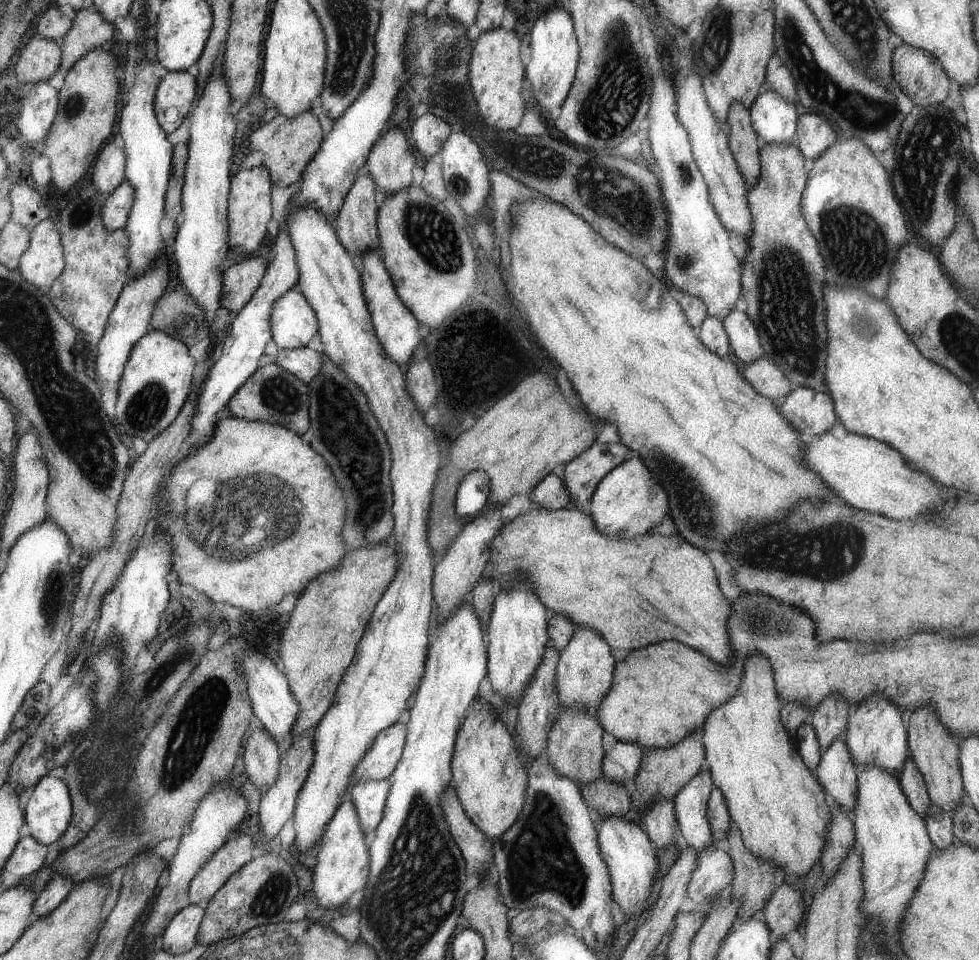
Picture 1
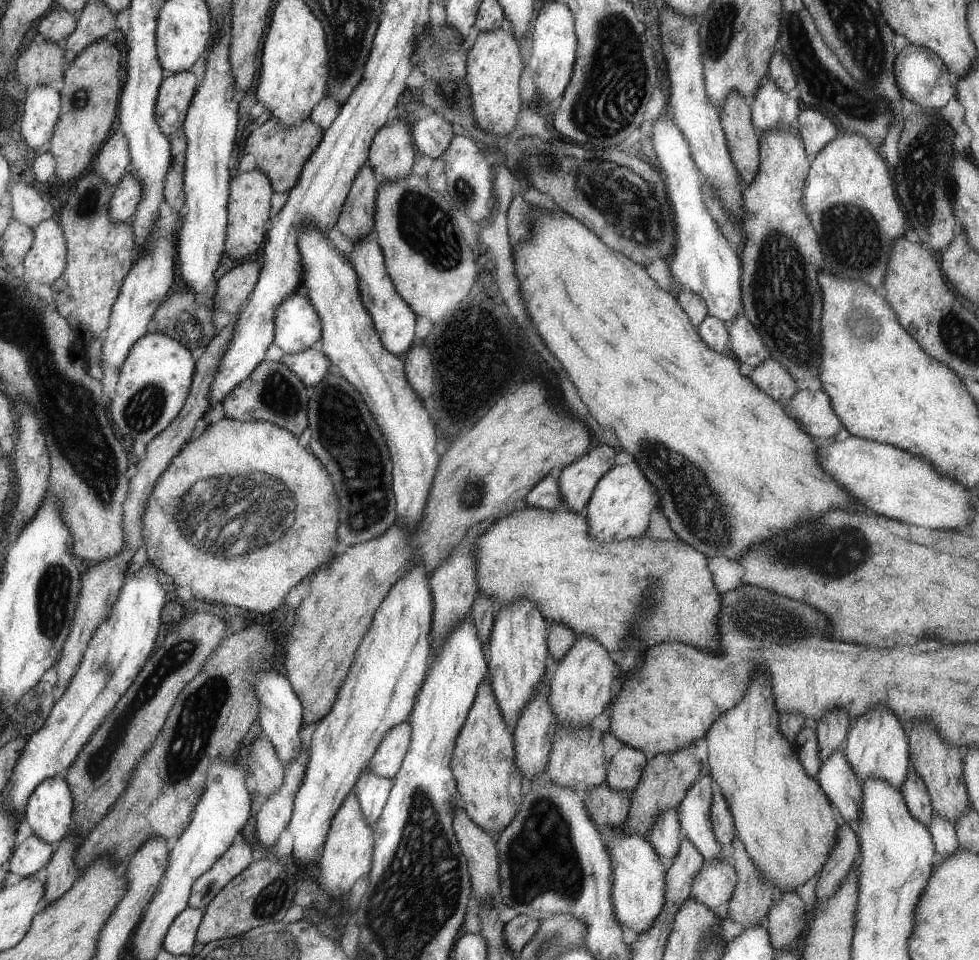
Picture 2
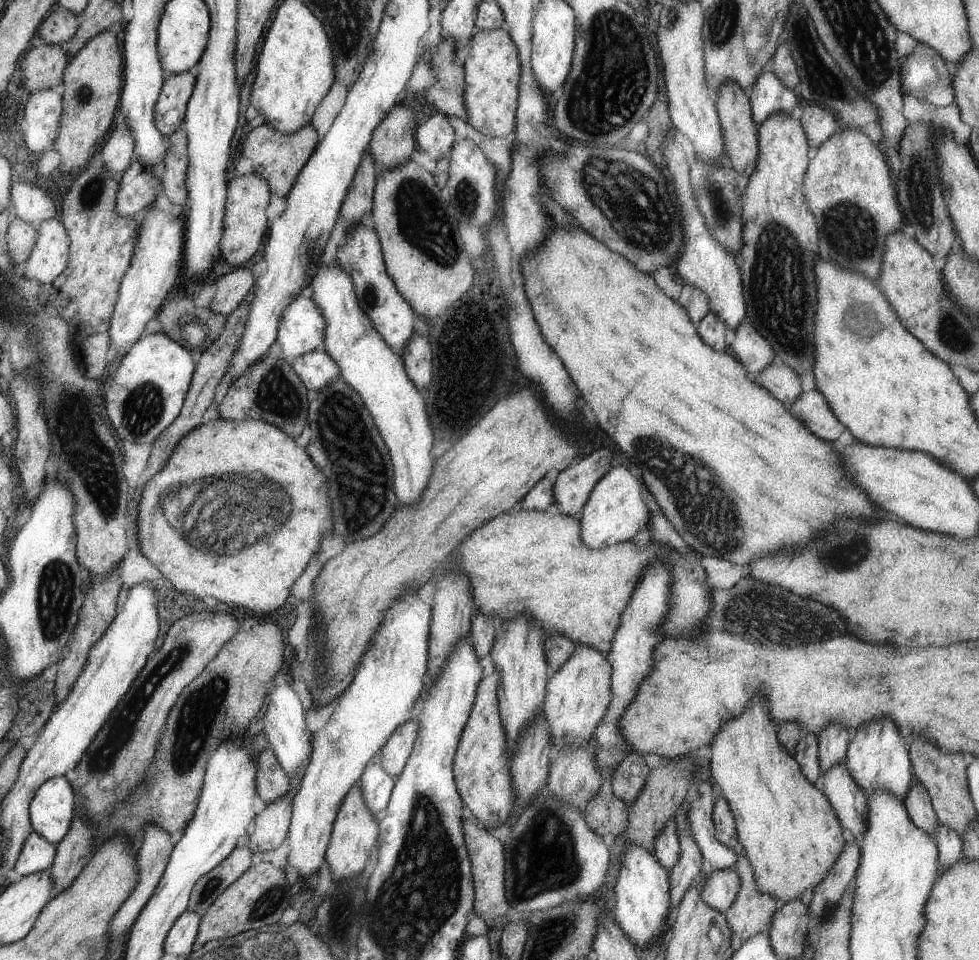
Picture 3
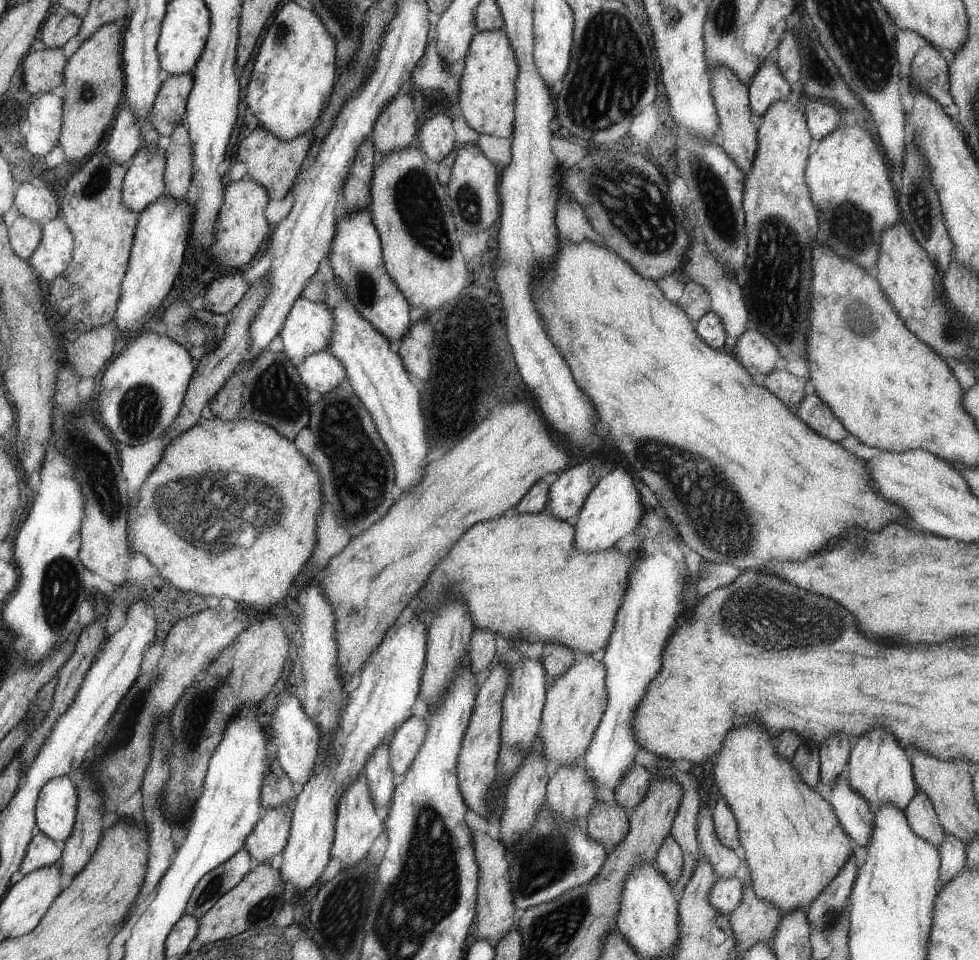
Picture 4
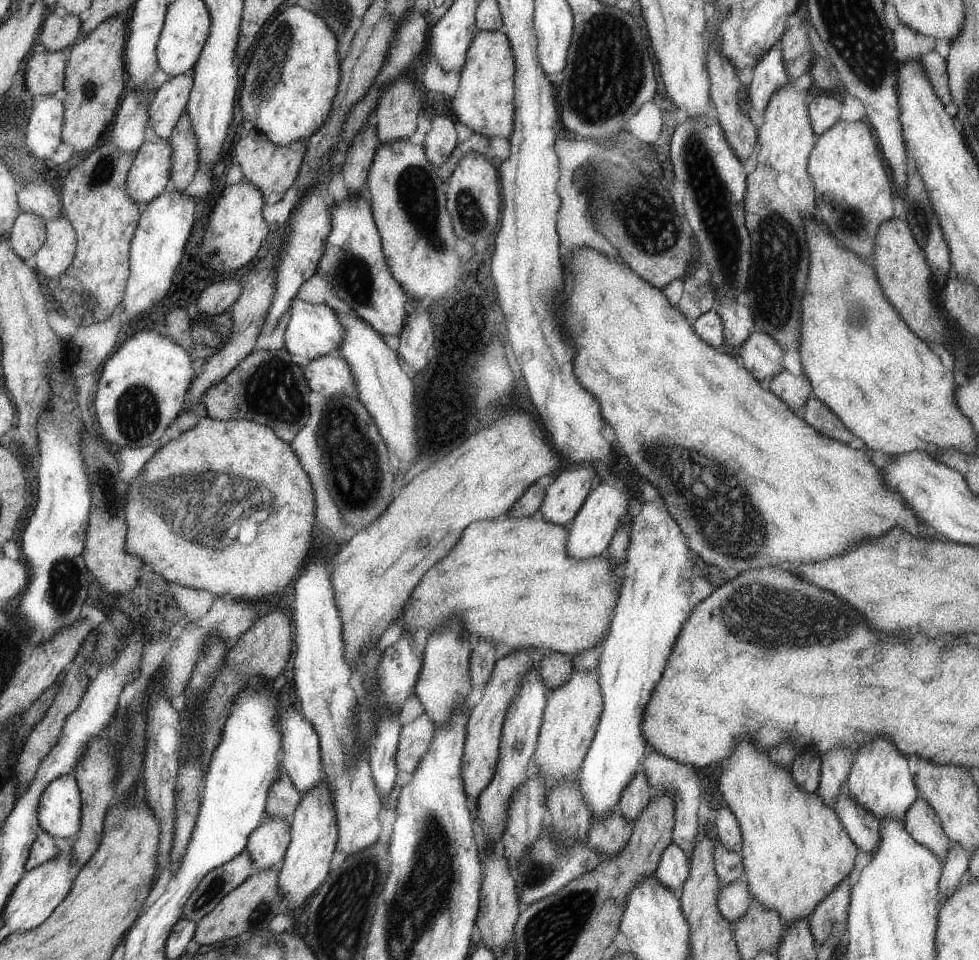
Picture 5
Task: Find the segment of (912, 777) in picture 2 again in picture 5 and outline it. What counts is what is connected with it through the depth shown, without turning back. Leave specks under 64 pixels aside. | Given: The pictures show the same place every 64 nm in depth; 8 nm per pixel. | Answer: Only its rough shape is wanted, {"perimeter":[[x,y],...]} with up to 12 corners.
{"perimeter":[[922,796],[904,826],[943,862],[951,841]]}

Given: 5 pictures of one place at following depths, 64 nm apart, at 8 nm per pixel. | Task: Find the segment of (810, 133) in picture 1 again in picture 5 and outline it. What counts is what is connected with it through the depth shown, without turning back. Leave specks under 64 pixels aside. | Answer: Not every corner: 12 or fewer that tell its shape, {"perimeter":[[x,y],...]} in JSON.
{"perimeter":[[814,92],[809,120],[818,135],[841,121],[843,102],[836,94]]}

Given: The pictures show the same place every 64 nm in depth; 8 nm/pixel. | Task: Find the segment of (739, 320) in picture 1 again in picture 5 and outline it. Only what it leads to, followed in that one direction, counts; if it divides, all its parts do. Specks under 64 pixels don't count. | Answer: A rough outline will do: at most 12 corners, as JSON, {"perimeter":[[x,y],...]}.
{"perimeter":[[752,330],[738,348],[743,366],[769,388],[785,350]]}

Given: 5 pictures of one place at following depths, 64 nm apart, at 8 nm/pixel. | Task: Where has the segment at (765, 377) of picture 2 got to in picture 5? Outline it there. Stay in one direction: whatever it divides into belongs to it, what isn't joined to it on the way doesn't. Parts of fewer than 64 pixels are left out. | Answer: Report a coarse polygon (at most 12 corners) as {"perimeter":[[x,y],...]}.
{"perimeter":[[785,370],[769,391],[799,415],[812,396],[809,379]]}

